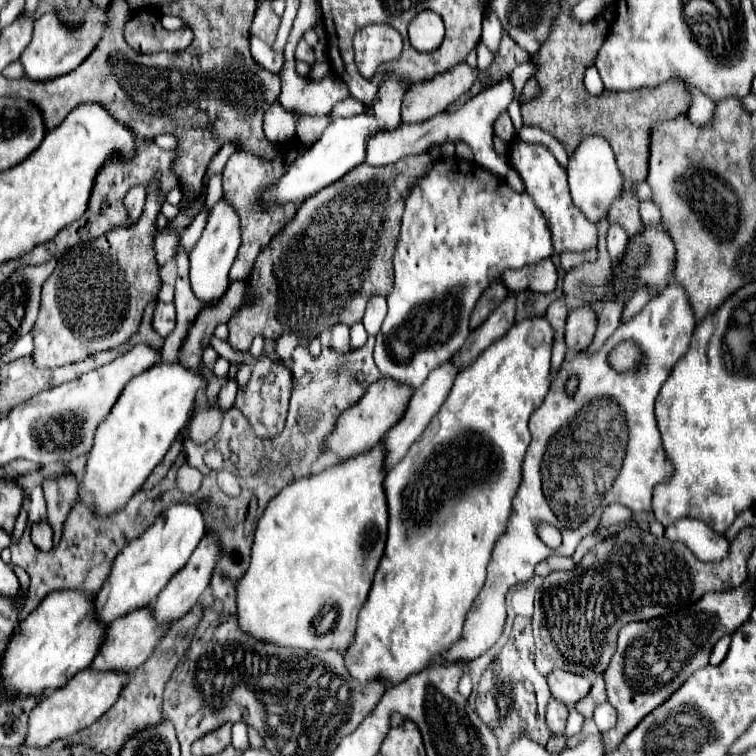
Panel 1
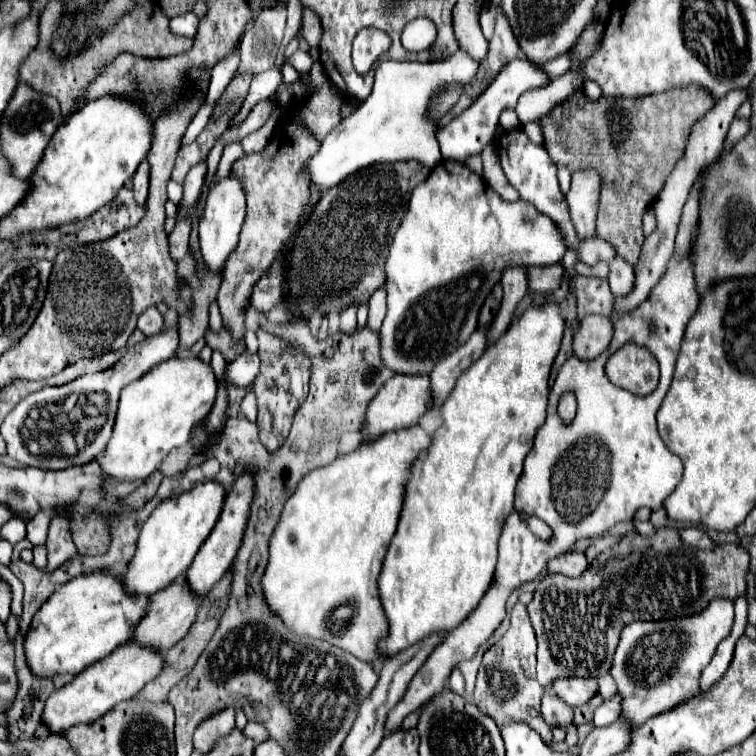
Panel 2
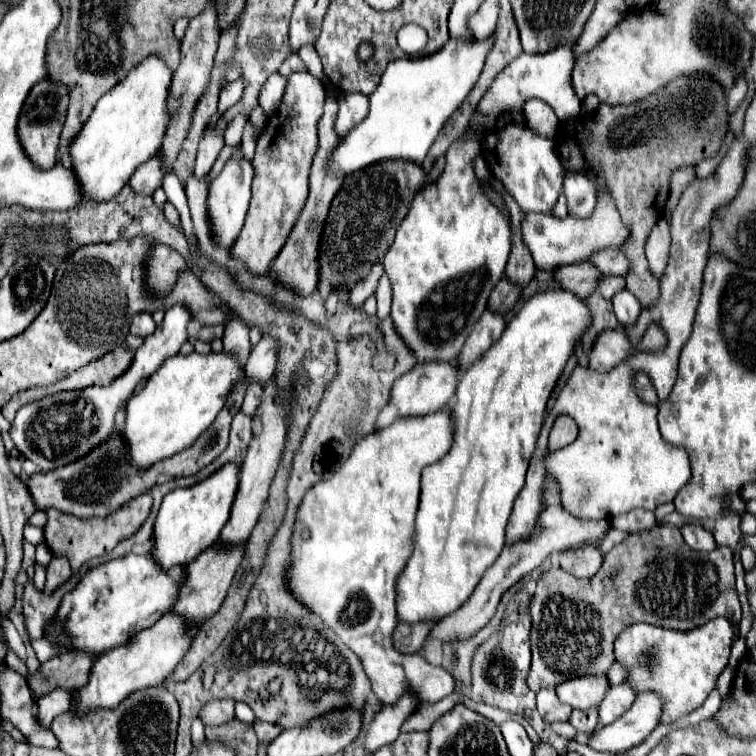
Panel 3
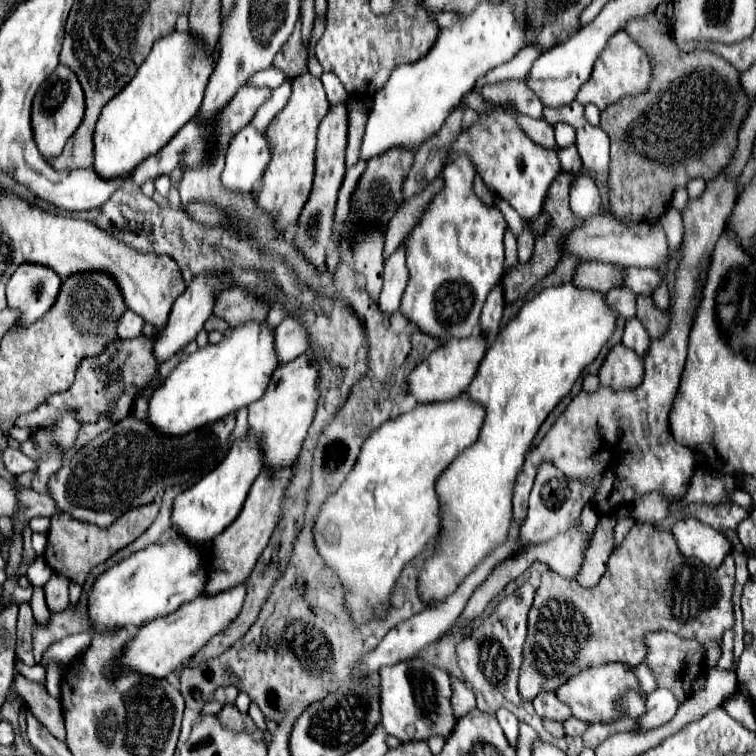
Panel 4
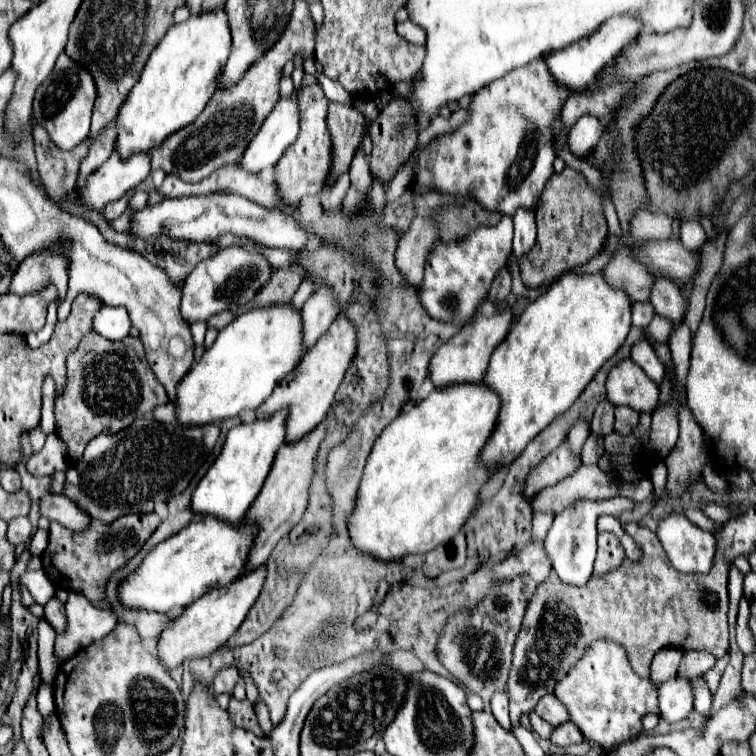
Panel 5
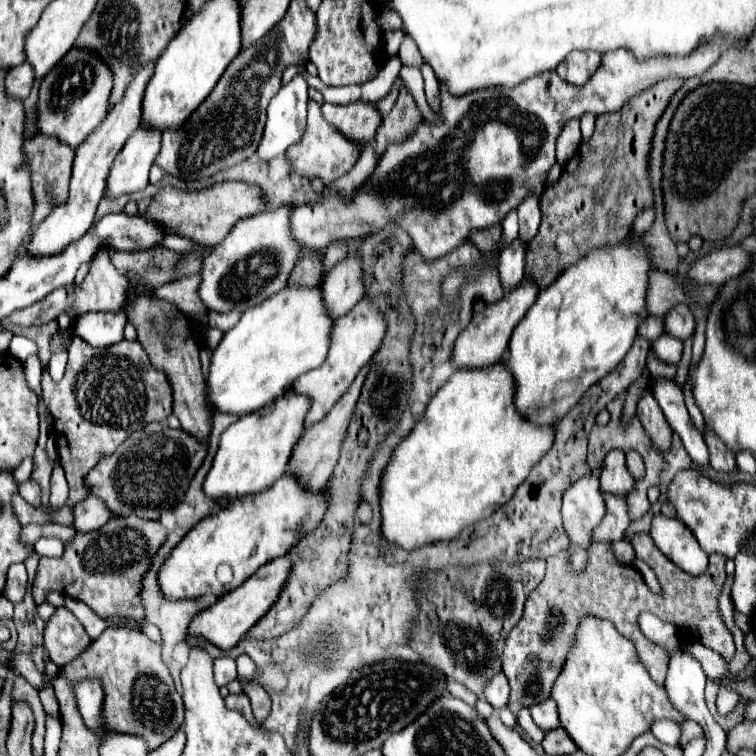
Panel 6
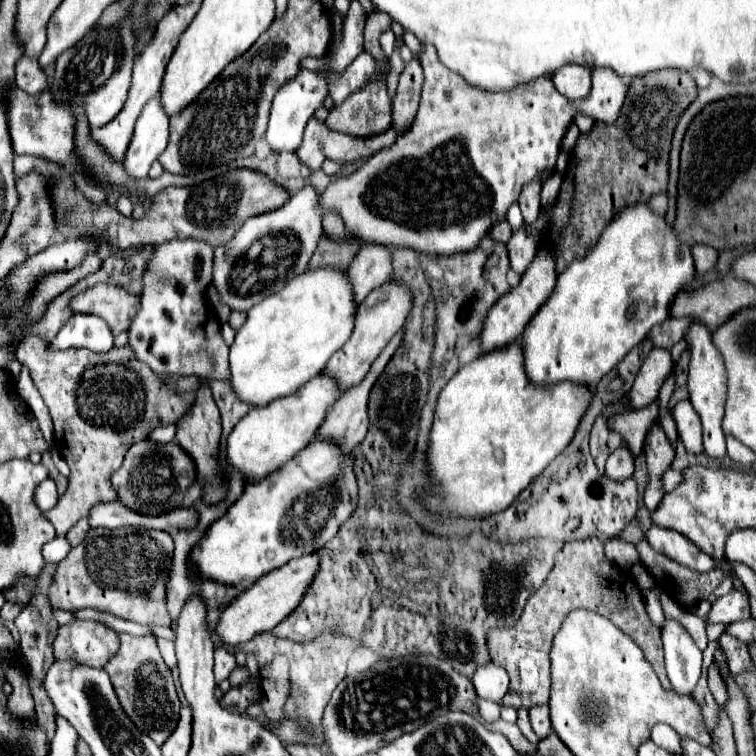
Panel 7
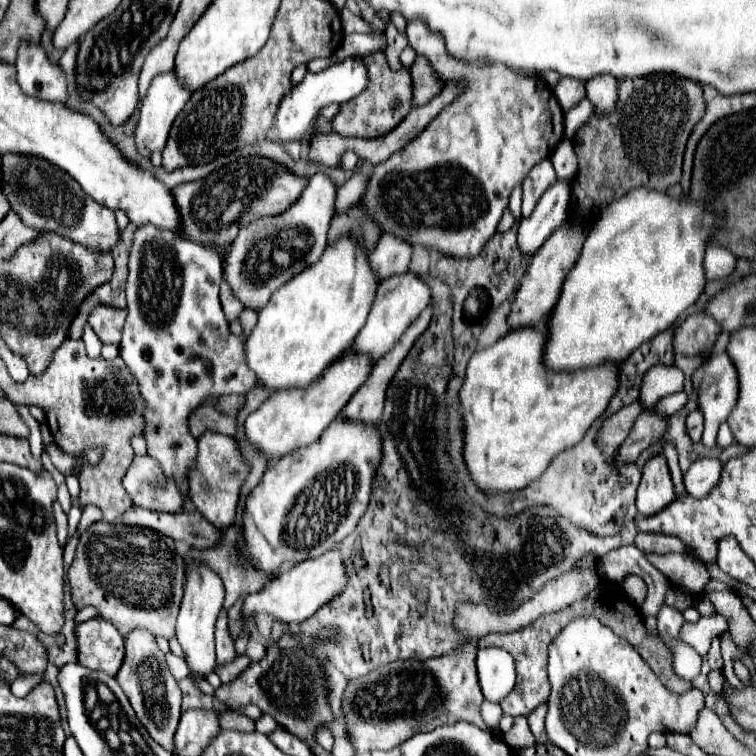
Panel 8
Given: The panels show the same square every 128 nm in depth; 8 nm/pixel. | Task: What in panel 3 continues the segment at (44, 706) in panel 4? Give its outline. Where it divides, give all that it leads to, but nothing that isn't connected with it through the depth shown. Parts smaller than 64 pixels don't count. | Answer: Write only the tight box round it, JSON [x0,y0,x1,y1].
[6,650,94,698]

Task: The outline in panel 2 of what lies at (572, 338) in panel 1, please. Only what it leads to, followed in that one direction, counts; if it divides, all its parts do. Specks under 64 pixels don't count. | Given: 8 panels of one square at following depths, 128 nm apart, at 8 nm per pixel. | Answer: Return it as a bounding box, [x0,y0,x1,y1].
[574,316,612,360]

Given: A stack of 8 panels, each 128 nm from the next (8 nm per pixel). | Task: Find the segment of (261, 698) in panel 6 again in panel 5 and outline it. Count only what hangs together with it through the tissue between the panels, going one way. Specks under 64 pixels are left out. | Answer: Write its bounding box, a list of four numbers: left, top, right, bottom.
[254,702,272,736]

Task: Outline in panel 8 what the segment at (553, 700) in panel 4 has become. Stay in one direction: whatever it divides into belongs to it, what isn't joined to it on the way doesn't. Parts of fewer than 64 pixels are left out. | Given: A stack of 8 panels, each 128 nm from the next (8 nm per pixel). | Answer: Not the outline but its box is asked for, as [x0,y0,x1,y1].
[528,704,548,744]

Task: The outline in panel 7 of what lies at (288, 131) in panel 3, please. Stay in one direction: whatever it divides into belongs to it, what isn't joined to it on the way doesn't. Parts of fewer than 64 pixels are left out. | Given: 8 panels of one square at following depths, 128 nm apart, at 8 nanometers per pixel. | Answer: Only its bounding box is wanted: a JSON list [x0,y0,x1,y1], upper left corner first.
[296,120,400,170]

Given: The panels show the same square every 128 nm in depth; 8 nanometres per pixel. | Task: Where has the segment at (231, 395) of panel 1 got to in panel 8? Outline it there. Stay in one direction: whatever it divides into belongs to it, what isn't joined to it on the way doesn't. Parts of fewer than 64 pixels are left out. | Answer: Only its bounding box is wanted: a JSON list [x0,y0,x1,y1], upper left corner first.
[370,234,412,280]

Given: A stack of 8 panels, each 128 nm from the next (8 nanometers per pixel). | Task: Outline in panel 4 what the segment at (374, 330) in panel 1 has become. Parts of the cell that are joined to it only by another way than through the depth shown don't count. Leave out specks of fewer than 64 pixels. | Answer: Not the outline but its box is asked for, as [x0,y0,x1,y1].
[378,244,408,312]

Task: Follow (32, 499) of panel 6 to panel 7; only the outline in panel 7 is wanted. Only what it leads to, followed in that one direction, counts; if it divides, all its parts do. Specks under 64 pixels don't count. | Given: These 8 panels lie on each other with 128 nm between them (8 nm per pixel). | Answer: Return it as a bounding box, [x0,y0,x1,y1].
[36,480,58,510]

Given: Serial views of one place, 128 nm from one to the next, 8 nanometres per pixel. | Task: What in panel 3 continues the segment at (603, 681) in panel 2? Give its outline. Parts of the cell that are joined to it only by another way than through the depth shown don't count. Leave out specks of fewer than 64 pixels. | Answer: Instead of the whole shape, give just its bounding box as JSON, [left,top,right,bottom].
[608,662,626,686]

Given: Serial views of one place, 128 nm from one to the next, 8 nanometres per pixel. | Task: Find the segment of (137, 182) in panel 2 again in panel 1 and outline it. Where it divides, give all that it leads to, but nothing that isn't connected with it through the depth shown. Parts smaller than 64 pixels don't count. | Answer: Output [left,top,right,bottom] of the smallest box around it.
[124,186,146,222]

